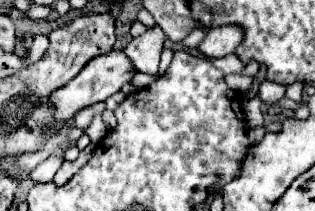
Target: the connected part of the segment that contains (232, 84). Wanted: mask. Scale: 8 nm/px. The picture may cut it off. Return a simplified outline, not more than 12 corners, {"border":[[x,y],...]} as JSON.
{"border":[[226,74],[224,82],[236,92],[246,92],[254,80]]}

